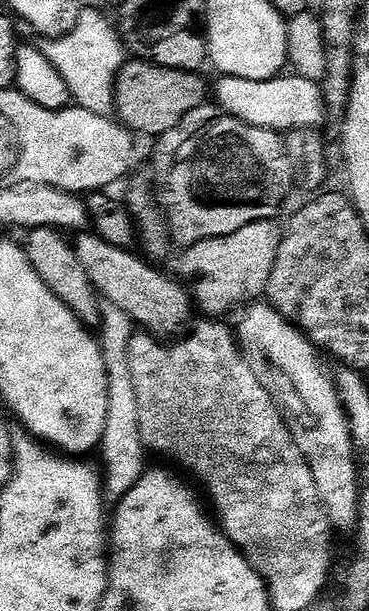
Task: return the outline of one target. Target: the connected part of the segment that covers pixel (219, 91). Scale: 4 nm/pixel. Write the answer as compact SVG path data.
M280 75L268 81L254 81L253 79L237 79L236 77L220 76L219 82L213 85L213 97L218 108L223 112L249 123L253 127L288 131L297 128L311 128L318 130L321 123L327 121L327 101L323 98L322 88L316 82L298 75Z

